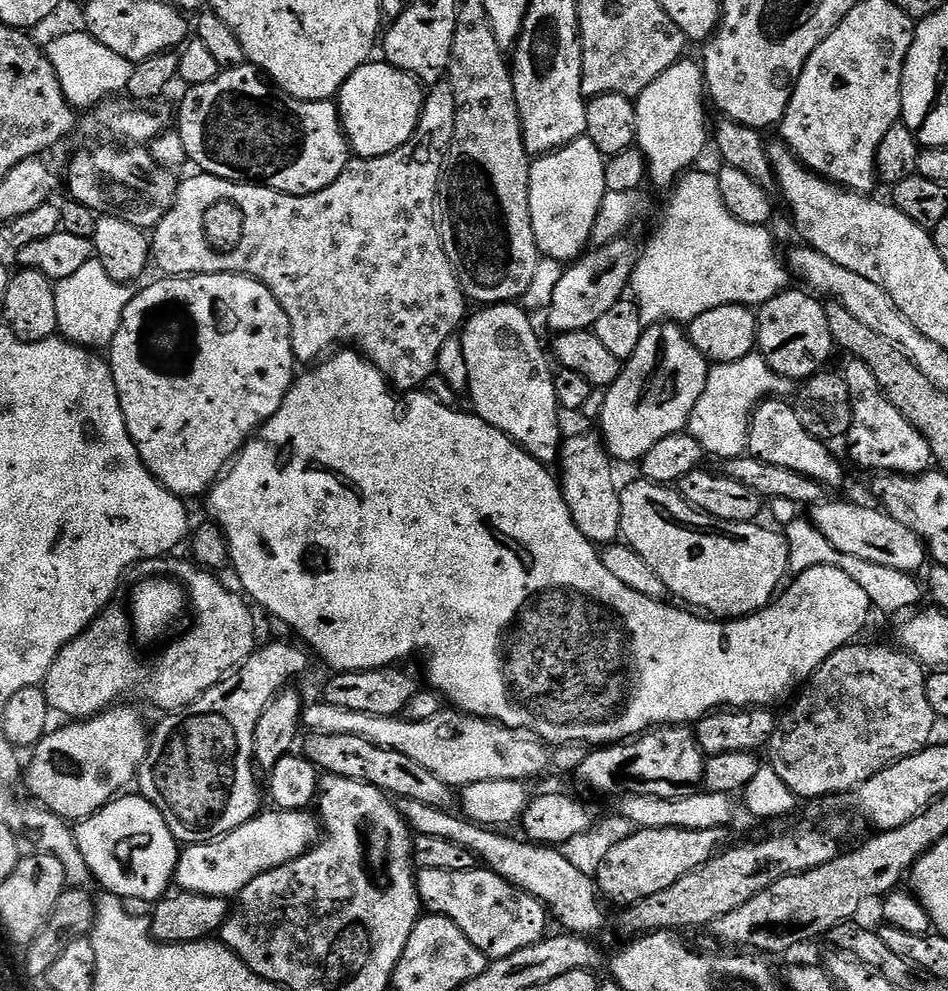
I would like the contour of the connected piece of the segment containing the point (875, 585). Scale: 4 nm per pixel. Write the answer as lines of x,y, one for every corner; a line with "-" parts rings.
811,519
790,521
788,529
783,529
782,535
788,542
788,563
793,573
799,574
814,566
832,564
835,568
840,568
846,574
850,574
850,578
854,578
854,582
858,582
858,586
862,586
862,590
866,590
872,607
877,613
879,611
905,611
904,613
907,613
919,605
916,603
920,600
920,592
922,596
922,584
921,581
920,584
916,581
917,577
913,573
894,570
890,566
882,566
874,562
866,562
862,558
842,554
842,550
834,550
834,546
830,546
830,542
826,542
826,534
822,534
822,530
815,528

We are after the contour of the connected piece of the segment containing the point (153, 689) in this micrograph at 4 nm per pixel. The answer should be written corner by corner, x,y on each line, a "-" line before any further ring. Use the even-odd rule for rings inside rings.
196,570
200,572
192,572
188,576
188,592
192,595
192,600
196,603
196,621
192,624
192,629
189,630
185,636
180,636
156,661
152,664
152,669
148,673
144,673
140,669
140,660
136,657
136,652
132,649
132,628
128,625
128,616
124,612
112,612
113,610
105,610
96,617
96,621
86,631
82,634
78,634
78,638
74,638
70,641
67,646
57,654
54,658
54,662
50,666
50,670
46,674
44,683
42,685
46,698
48,699
49,709
53,713
61,712
64,716
92,716
89,720
80,720
77,724
68,724
65,728
60,728
55,732
55,730
49,731
40,740
39,744
35,745
31,749
30,755
32,755
32,765
27,765
26,771
23,773
22,780
26,785
27,791
30,793
32,799
40,801
44,807
51,810
56,816
61,816
62,819
69,822
79,822
84,820
88,816
93,816
99,808
103,808
105,804
109,803
117,794
120,792
128,783
135,781
137,779
138,773
140,771
140,766
143,764
144,760
148,757
148,745
150,743
150,732
149,729
144,729
144,720
135,712
132,708
108,708
111,706
115,700
120,700
123,696
128,696
132,691
137,688
150,703
156,708
165,708
163,711
168,714
175,714
180,711
180,709
185,708
193,704
198,698
202,698
202,694
206,694
206,690
210,690
216,683
229,672
236,671
253,652
256,651
258,647
258,641
256,641
256,620
252,617
252,612
248,609
249,601
245,599
239,591
231,592
228,588
223,588
218,581
215,580
215,575
209,574
204,570

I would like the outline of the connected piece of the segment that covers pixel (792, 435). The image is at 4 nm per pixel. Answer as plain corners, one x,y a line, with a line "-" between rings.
766,398
756,407
748,427
748,452
763,464
786,466
798,474
817,480
820,484
831,486
844,480
844,468
832,457
832,452
825,441
814,438
798,422
798,414
791,403
781,398

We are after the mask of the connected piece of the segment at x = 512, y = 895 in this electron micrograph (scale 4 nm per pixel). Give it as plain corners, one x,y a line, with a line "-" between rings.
483,867
475,868
469,872
462,870
448,869
424,869
421,868
416,872
416,889
420,895
420,903
433,916
445,916
450,918
458,926
458,930
462,930
462,934
466,934
466,938
470,938
470,942
474,942
474,946
478,946
478,950
482,950
482,954
486,954
489,961
497,960
498,958
506,958
506,954
514,954
514,950
522,950
526,946
534,946
539,940
545,939
549,935
548,920
550,924
550,913
544,904
538,898
534,898
529,892
522,892
519,888
515,888
510,882
506,882
498,874
489,872

